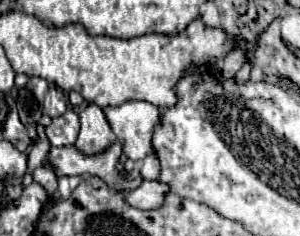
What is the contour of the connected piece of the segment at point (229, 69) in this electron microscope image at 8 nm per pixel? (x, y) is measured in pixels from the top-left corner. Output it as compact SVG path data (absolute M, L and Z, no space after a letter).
M232 49L232 51L226 55L226 59L220 63L220 73L222 73L222 77L232 77L246 61L248 61L248 57L246 57L246 53L244 53L242 49Z

